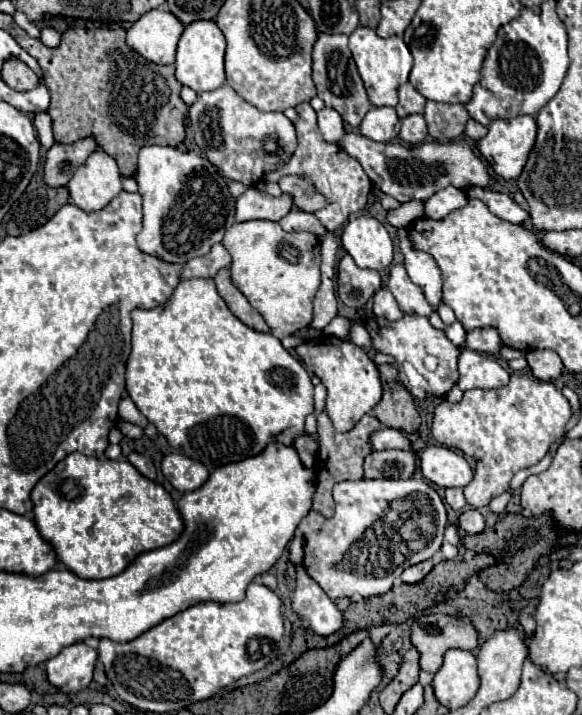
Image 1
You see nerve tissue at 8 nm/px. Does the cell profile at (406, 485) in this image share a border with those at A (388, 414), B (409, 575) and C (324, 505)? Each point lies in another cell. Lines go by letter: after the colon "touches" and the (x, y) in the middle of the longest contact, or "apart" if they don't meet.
A: apart
B: touches (422, 560)
C: touches (339, 482)

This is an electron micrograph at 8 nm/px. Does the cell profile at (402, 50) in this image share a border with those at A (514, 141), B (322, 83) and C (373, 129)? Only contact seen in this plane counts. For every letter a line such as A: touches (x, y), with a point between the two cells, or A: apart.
A: apart
B: touches (358, 71)
C: touches (383, 105)

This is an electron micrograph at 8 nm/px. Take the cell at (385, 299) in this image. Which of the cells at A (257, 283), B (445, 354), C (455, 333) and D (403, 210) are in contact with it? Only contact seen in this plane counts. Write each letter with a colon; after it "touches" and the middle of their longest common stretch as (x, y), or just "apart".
A: apart
B: touches (383, 317)
C: apart
D: apart

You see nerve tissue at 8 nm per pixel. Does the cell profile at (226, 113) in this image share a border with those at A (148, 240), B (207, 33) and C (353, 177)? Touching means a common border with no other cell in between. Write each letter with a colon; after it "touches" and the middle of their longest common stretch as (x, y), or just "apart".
A: touches (212, 163)
B: touches (212, 89)
C: touches (290, 155)

